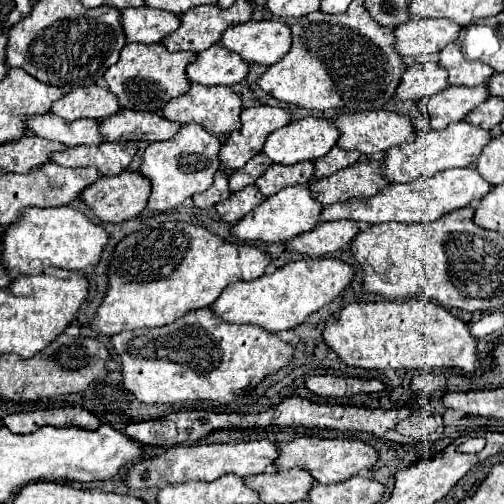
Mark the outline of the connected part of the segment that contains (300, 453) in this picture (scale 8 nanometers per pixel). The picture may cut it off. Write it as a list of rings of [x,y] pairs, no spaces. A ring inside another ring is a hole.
[[[296,438],[278,446],[278,456],[274,460],[276,470],[288,468],[302,468],[314,476],[320,484],[334,484],[356,476],[364,468],[372,468],[378,460],[378,452],[364,444],[362,440],[328,440],[328,438]]]

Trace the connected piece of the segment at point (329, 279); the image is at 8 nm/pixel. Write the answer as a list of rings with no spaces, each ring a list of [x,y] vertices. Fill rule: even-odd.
[[[302,258],[284,264],[274,274],[264,274],[252,282],[236,282],[226,286],[212,310],[234,324],[256,324],[270,332],[282,332],[300,326],[310,314],[318,312],[338,298],[352,282],[354,268],[334,258]]]

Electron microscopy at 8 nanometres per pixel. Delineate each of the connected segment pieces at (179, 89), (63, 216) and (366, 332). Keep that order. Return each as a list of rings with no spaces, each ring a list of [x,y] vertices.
[[[126,44],[120,52],[120,60],[106,70],[104,80],[118,96],[122,108],[160,112],[166,102],[190,90],[186,66],[192,64],[194,58],[194,52],[168,52],[164,44]]]
[[[72,206],[26,208],[22,220],[14,222],[2,238],[4,246],[2,260],[12,278],[40,274],[50,266],[84,270],[100,262],[106,242],[108,242],[108,232]]]
[[[424,298],[348,304],[332,316],[322,336],[344,364],[366,370],[460,370],[462,374],[480,370],[480,352],[470,328],[440,304]]]

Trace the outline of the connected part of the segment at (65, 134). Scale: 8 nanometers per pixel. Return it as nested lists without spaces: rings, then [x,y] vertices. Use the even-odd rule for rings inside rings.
[[[44,114],[44,116],[32,116],[26,120],[30,130],[46,140],[56,140],[66,146],[90,146],[90,144],[102,144],[106,142],[102,134],[98,132],[100,120],[88,120],[80,118],[74,122],[62,120],[54,114]]]

